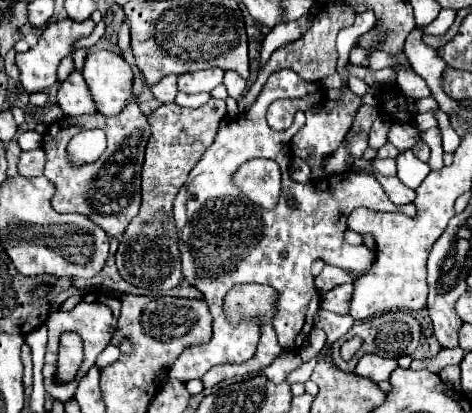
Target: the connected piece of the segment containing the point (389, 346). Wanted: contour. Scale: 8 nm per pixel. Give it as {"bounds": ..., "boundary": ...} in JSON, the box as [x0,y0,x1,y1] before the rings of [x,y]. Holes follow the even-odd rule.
{"bounds":[331,312,421,372],"boundary":[[[385,312],[385,314],[381,314],[381,316],[375,316],[375,318],[371,318],[371,320],[365,320],[365,322],[357,322],[345,336],[341,336],[335,344],[333,344],[333,348],[331,348],[331,356],[333,356],[333,362],[337,364],[337,368],[341,368],[343,372],[351,372],[353,368],[355,368],[355,364],[357,364],[357,360],[363,356],[363,354],[377,354],[377,356],[387,356],[387,358],[399,358],[399,356],[403,356],[403,354],[413,354],[415,352],[415,348],[417,348],[417,344],[419,344],[419,338],[421,338],[421,324],[417,322],[417,318],[413,316],[413,314],[409,314],[409,312]],[[353,336],[359,336],[359,338],[363,338],[365,340],[365,344],[363,344],[363,348],[355,354],[355,358],[353,360],[349,360],[349,362],[345,362],[341,356],[339,356],[339,348],[341,348],[341,344],[345,342],[345,340],[351,340]]]}

